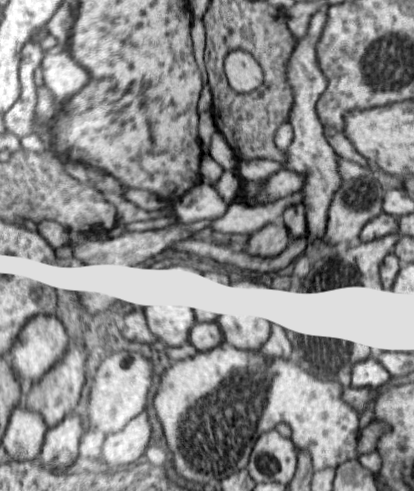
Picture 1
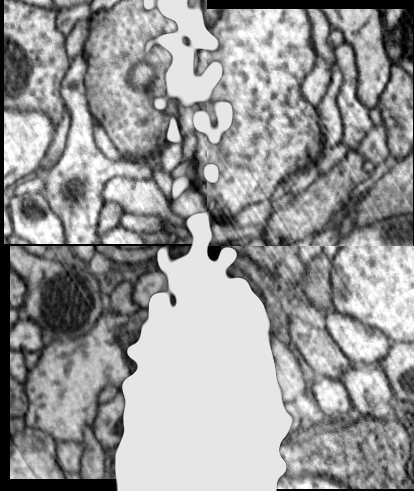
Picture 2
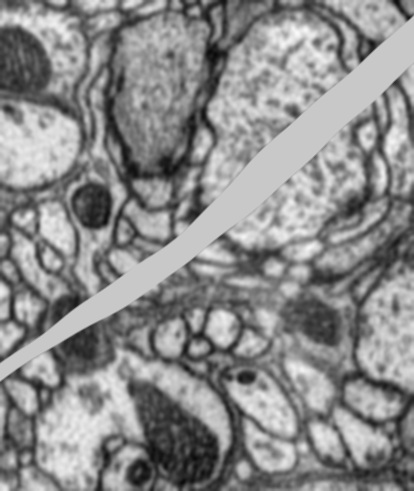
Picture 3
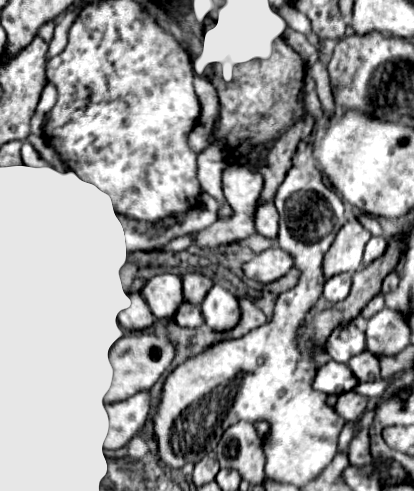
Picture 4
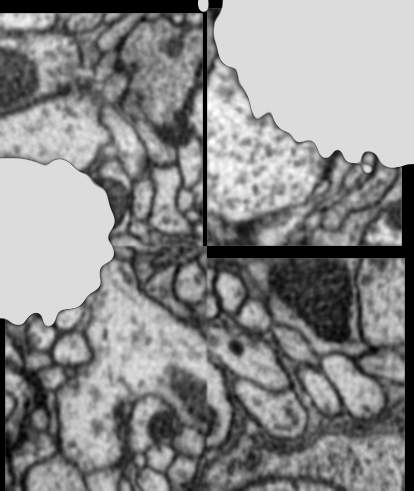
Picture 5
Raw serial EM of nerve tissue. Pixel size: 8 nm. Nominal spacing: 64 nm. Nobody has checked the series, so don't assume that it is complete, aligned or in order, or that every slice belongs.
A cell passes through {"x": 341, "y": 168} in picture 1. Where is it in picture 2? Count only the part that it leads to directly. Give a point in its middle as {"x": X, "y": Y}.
{"x": 37, "y": 186}

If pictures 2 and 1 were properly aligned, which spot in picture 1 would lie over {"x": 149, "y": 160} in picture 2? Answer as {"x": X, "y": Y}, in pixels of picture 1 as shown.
{"x": 245, "y": 156}

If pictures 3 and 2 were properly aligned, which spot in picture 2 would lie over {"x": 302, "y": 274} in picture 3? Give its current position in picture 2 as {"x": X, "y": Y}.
{"x": 266, "y": 239}

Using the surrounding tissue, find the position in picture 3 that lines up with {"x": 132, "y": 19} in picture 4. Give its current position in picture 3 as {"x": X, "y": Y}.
{"x": 276, "y": 31}

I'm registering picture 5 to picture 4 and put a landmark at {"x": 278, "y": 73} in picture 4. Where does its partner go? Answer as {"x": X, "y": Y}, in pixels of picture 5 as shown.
{"x": 138, "y": 58}

